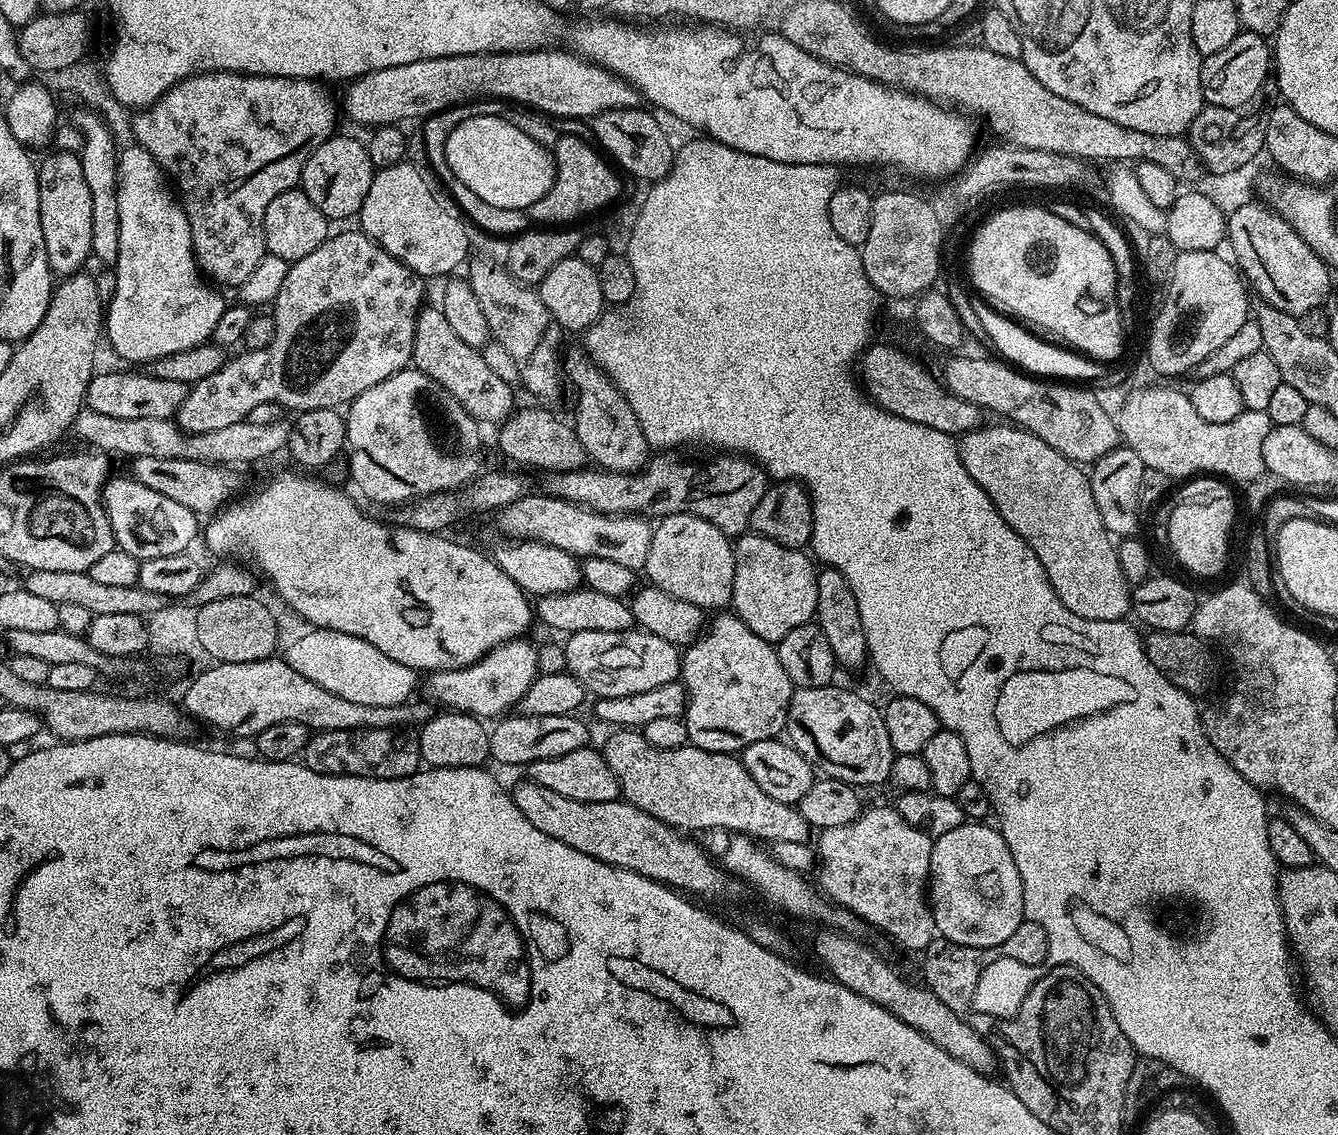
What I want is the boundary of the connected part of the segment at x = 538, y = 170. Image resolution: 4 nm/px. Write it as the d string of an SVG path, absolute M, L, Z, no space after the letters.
M503 115L482 117L464 116L461 121L461 124L453 126L452 133L444 140L444 160L448 163L449 170L452 171L451 175L455 177L455 179L462 181L482 202L488 204L489 209L506 208L506 210L528 210L532 204L538 202L540 198L547 194L555 181L556 174L556 164L553 160L553 153L549 151L547 147L540 145L538 141L534 141L529 135L524 134L518 126L512 125Z

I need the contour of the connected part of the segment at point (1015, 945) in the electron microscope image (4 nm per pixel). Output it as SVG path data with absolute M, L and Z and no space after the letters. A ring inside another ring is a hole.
M1025 919L1024 923L1018 926L1018 930L1014 930L1014 934L1010 934L1010 938L1006 938L1006 942L1002 942L999 948L962 946L943 938L937 938L931 940L922 953L922 959L924 959L923 983L950 1010L960 1014L964 1012L964 1007L965 1009L969 1007L975 987L978 985L978 978L988 963L998 959L1002 953L1007 954L1010 958L1027 961L1029 957L1039 957L1047 946L1046 930L1042 930L1040 924L1029 919ZM1028 952L1032 956L1028 955Z

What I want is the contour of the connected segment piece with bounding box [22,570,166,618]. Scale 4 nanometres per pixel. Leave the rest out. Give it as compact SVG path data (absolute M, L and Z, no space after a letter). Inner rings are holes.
M31 570L28 576L22 580L22 586L42 598L45 602L54 602L56 605L70 602L77 606L83 606L90 610L92 617L98 614L134 614L143 618L150 617L154 611L166 604L165 597L158 594L150 594L150 590L142 587L130 586L106 586L90 578L87 572L75 572L74 570Z

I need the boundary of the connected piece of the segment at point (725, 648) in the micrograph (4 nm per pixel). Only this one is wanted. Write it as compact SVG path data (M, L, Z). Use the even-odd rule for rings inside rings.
M731 611L713 616L682 652L680 680L686 689L682 719L692 747L740 754L746 746L779 737L785 731L794 686L770 642L758 638Z

